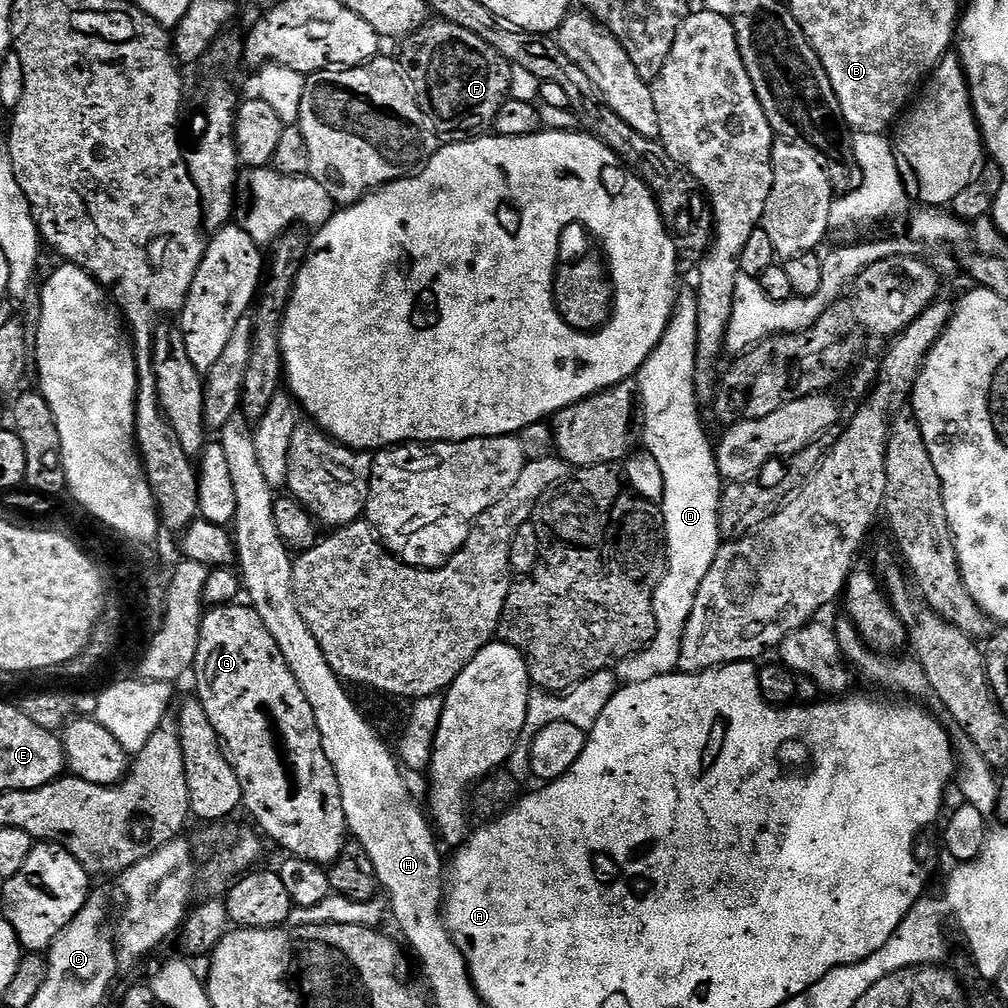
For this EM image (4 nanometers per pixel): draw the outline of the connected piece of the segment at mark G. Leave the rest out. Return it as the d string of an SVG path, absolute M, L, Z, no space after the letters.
M233 602L205 611L194 661L195 695L232 761L242 786L243 807L248 807L259 831L285 848L288 856L331 866L349 835L334 766L322 750L314 710L282 658L278 642L270 638L256 611L242 605Z

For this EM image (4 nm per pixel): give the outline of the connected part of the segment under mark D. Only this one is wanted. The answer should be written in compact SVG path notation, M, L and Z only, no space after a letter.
M681 291L676 298L676 308L672 311L670 322L658 342L658 346L646 358L638 373L640 400L644 403L643 447L658 462L662 478L666 478L666 490L662 501L664 534L668 537L668 573L662 578L654 594L654 614L656 615L656 636L648 647L636 652L616 665L614 671L621 685L650 682L650 678L671 676L680 666L680 651L686 624L694 610L696 595L702 580L712 569L714 558L720 552L720 494L722 477L716 465L713 441L708 441L704 424L700 421L701 405L696 399L696 347L698 346L698 302L695 291Z

